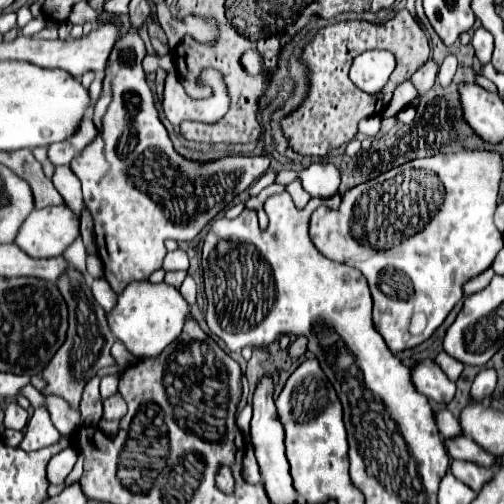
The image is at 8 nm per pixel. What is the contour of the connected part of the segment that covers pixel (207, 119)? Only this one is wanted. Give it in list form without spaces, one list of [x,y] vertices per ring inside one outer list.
[[[177,82],[165,84],[165,98],[163,98],[163,112],[173,126],[179,126],[185,120],[213,124],[219,122],[229,112],[229,92],[227,86],[215,86],[213,96],[207,100],[195,100],[185,94],[183,86]]]

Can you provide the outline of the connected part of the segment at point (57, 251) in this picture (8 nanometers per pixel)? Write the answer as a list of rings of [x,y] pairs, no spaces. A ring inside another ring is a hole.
[[[67,206],[33,210],[23,222],[15,242],[31,258],[61,256],[79,238],[79,216]]]

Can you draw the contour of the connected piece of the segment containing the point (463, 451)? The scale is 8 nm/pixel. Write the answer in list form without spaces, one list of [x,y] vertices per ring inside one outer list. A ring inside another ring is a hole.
[[[457,436],[455,440],[445,440],[445,446],[447,446],[451,458],[457,458],[457,460],[469,460],[469,462],[475,462],[485,468],[493,468],[497,462],[493,454],[489,454],[487,450],[477,446],[477,442],[471,440],[469,436]]]

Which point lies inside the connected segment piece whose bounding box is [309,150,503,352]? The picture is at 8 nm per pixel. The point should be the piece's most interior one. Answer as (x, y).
(425, 275)

